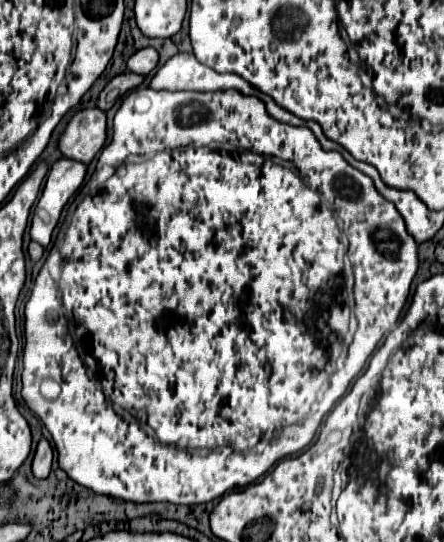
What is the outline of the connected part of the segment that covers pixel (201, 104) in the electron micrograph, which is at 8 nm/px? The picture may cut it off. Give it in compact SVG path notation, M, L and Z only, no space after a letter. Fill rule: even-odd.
M148 87L130 91L130 95L122 101L120 109L118 109L116 115L114 115L112 139L110 139L110 143L104 145L104 149L101 150L96 169L87 182L86 188L89 191L98 191L98 193L96 193L96 195L88 195L88 197L84 197L84 199L80 201L80 205L76 207L74 215L72 215L72 223L70 223L70 227L68 227L68 231L66 231L66 235L64 235L64 243L62 243L62 247L60 247L60 255L62 255L62 275L60 275L58 287L60 287L60 293L62 293L62 301L60 301L60 297L58 297L58 293L56 293L54 279L50 277L48 267L44 265L44 267L40 269L36 281L34 281L34 289L32 289L30 301L26 303L26 309L24 309L24 315L26 315L26 321L24 321L26 345L24 345L22 351L23 371L21 375L21 395L25 404L30 407L30 411L36 413L36 415L42 419L42 423L46 425L46 429L50 431L52 441L54 441L54 447L56 447L56 451L58 451L58 465L60 465L60 469L64 469L66 475L68 475L72 481L76 481L78 485L88 487L88 489L92 489L94 493L100 493L100 495L110 495L110 497L124 499L124 501L134 501L134 503L168 502L180 505L208 503L208 501L212 501L212 499L224 495L228 489L246 487L246 485L254 483L254 481L256 481L258 477L262 477L276 461L280 461L280 459L284 459L284 457L294 455L294 453L306 449L306 447L312 443L314 435L319 431L326 415L334 408L335 403L345 395L351 382L364 369L366 359L373 354L381 340L385 338L386 333L398 323L400 315L402 315L402 309L404 309L404 305L406 305L408 293L410 293L412 279L414 279L414 275L416 275L416 271L418 271L418 243L416 243L414 237L406 231L406 225L404 225L402 215L400 215L398 211L394 211L394 205L378 193L378 189L374 187L372 179L370 179L368 175L364 175L362 171L354 169L352 165L348 165L348 163L344 161L344 157L338 155L336 151L324 151L322 145L318 143L318 139L314 139L314 133L312 133L312 131L306 131L306 129L302 129L302 127L290 127L290 125L286 125L286 123L278 123L276 119L272 119L272 117L268 115L266 105L264 105L258 97L254 97L254 95L244 95L244 93L240 93L240 91L226 89L226 91L194 93L194 91L156 91L156 89L148 89ZM212 141L218 141L218 143L222 143L222 145L224 145L224 143L230 143L230 145L238 145L238 147L232 149L232 151L226 151L226 149L220 149L220 147L212 149L212 147L208 147L208 143L212 143ZM128 155L146 155L148 159L138 161L138 163L130 163L130 161L126 161ZM274 155L282 155L284 159L292 161L292 163L296 165L298 171L288 169L288 167L284 167L284 165L278 165L278 163L274 161ZM354 275L356 275L356 285L360 283L360 286L358 286L358 307L356 307L356 309L354 300ZM304 287L308 287L308 311L306 311L306 313L304 313ZM68 323L70 323L70 327L74 327L78 351L76 351L76 347L74 347L74 341L72 341ZM112 337L118 337L118 343L116 343L116 345L114 345L114 341L110 341Z

